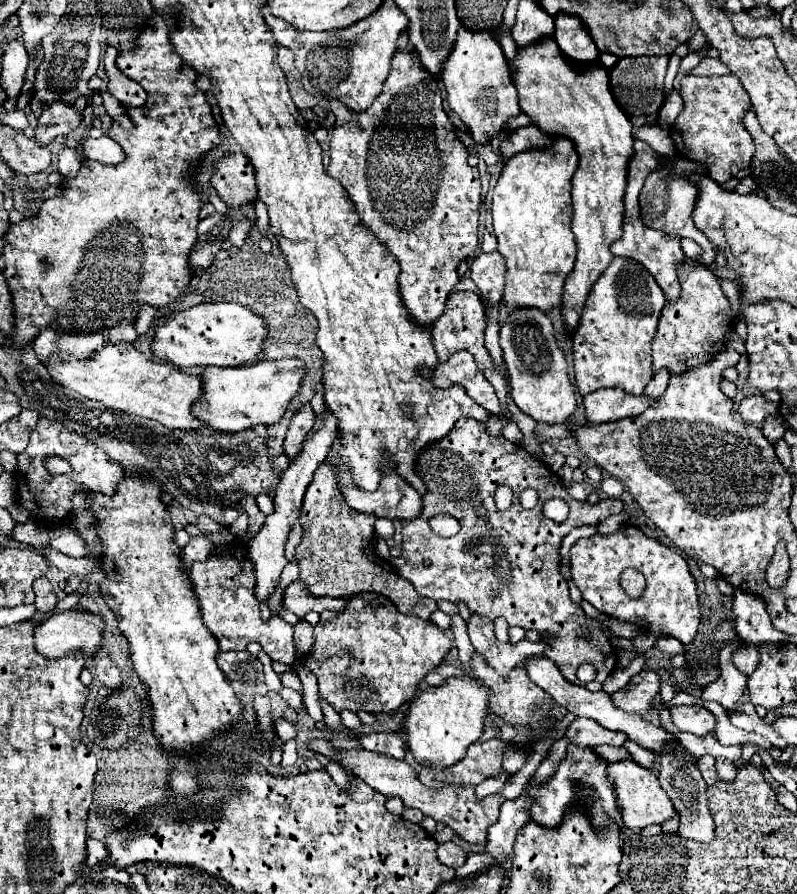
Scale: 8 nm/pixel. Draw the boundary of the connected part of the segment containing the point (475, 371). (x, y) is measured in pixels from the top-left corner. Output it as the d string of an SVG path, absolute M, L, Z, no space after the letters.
M467 351L456 352L443 364L437 364L435 370L425 370L425 376L433 380L439 388L449 388L449 386L463 386L465 392L487 412L497 414L501 412L499 408L499 398L493 390L493 386L487 382L483 372L477 368L475 358Z

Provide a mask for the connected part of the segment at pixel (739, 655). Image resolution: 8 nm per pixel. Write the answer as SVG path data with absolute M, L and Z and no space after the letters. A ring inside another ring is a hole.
M745 644L739 650L733 652L733 664L743 672L743 674L751 674L757 666L759 666L759 652L757 646L753 644Z

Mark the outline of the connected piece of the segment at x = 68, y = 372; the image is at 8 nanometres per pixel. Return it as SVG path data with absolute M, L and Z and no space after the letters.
M105 342L89 360L59 360L53 358L47 366L53 380L61 386L75 390L77 394L103 402L107 408L123 410L135 416L157 420L167 428L179 430L201 430L207 424L191 414L193 404L203 394L201 376L185 374L179 368L171 368L163 362L153 362L133 348L133 344L111 344Z

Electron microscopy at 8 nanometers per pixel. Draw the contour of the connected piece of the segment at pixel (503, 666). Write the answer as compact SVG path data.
M477 614L471 616L467 630L475 652L481 654L485 662L491 668L495 668L503 678L507 678L507 674L515 666L519 666L527 656L541 656L545 652L543 642L529 642L529 640L521 640L519 644L499 642L493 634L493 622Z

